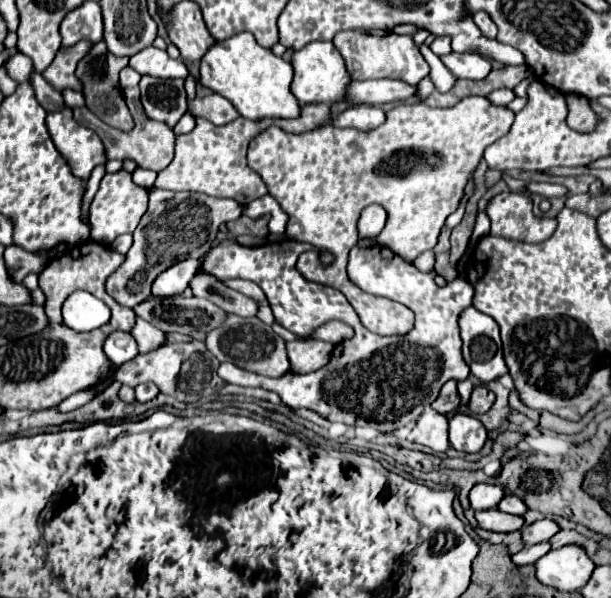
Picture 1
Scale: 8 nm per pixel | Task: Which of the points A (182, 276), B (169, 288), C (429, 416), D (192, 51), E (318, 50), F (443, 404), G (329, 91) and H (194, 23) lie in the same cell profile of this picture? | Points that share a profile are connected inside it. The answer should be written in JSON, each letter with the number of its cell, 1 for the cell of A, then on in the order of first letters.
{"A":1,"B":1,"C":2,"D":3,"E":4,"F":5,"G":4,"H":3}

